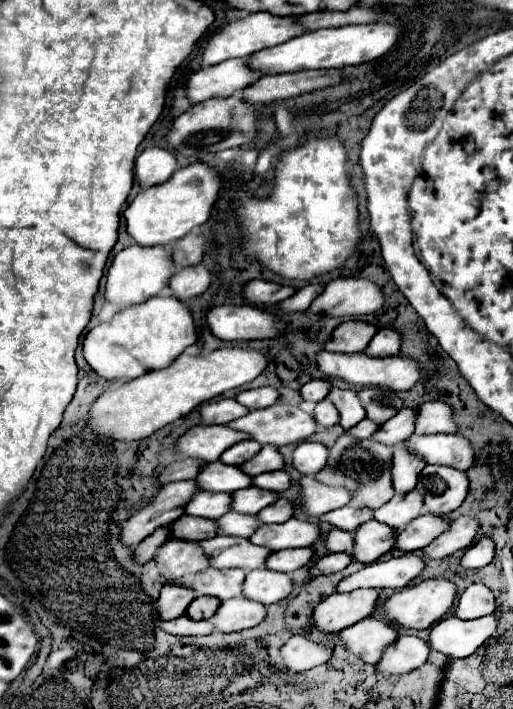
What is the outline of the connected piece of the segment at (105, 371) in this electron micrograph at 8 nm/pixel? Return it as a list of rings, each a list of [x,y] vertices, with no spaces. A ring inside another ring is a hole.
[[[157,295],[145,303],[131,305],[111,321],[99,323],[83,339],[83,357],[103,379],[135,379],[147,371],[169,367],[189,345],[197,341],[191,311],[173,295]]]

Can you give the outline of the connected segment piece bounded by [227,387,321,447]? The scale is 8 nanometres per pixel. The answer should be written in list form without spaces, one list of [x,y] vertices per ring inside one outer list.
[[[286,387],[278,388],[278,390],[280,390],[280,399],[274,405],[265,407],[265,409],[249,411],[249,415],[245,415],[241,419],[235,419],[235,421],[231,421],[227,425],[231,429],[247,433],[251,439],[259,441],[261,445],[275,445],[275,447],[291,445],[291,443],[301,443],[309,435],[313,435],[315,431],[321,429],[321,427],[317,427],[317,423],[315,423],[312,415],[315,403],[303,401],[299,391]]]

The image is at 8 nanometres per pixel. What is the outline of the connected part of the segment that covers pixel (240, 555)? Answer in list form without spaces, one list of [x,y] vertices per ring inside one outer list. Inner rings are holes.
[[[217,535],[211,539],[199,541],[197,545],[207,555],[209,565],[215,569],[239,567],[245,571],[253,571],[253,569],[265,567],[265,559],[271,553],[271,551],[265,551],[265,547],[257,547],[249,543],[249,539],[227,537],[227,535]]]

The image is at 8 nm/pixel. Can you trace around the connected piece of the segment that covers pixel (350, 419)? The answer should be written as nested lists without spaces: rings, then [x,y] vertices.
[[[333,387],[329,391],[327,399],[331,399],[331,403],[337,407],[337,411],[339,411],[339,423],[341,423],[341,427],[345,431],[349,427],[357,425],[357,421],[365,419],[365,409],[361,407],[361,401],[357,399],[355,391],[341,391],[341,389]]]

